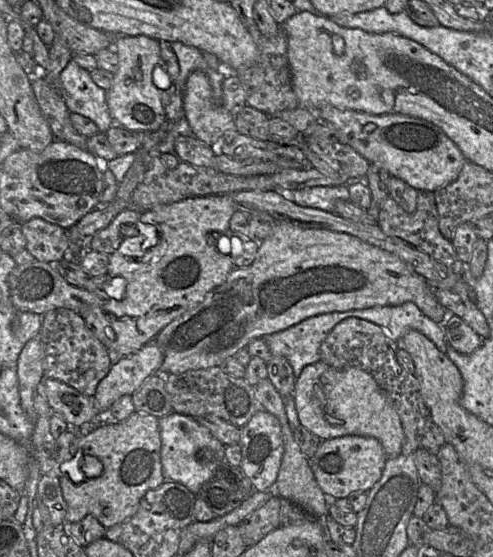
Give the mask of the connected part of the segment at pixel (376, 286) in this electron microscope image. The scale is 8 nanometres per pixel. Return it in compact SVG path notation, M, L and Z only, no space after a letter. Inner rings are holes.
M278 221L272 233L262 241L259 241L259 248L254 261L249 266L234 267L228 274L223 283L209 291L204 300L190 310L184 312L181 316L174 319L165 326L154 338L163 353L163 363L157 374L167 376L169 374L181 374L188 370L204 369L220 364L228 357L233 357L241 348L246 347L252 340L263 338L264 336L282 331L290 326L293 326L309 317L330 313L330 312L345 312L349 310L359 310L371 308L374 306L396 306L405 302L412 302L432 321L437 324L443 324L449 316L448 311L437 300L434 289L429 285L427 280L416 273L408 264L406 264L397 255L381 249L377 246L369 244L356 236L331 231L321 228L303 228L286 221Z

